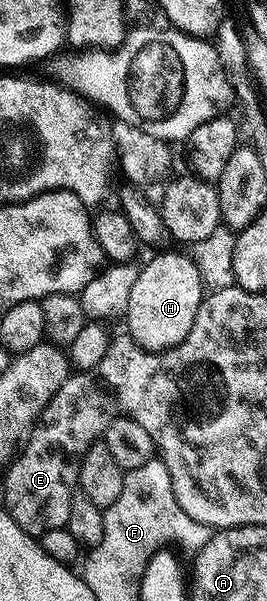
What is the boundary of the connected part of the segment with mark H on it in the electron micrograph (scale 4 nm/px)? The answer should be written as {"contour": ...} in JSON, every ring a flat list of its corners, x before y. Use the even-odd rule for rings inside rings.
{"contour":[[162,250,146,267,142,266,135,277,135,286,131,289,131,297,127,301,127,309,123,316,127,333,143,349,148,351,166,351,191,333,191,325,195,325,195,313,199,309,203,298,203,284,199,269,195,261,188,254,180,255,177,251]]}

